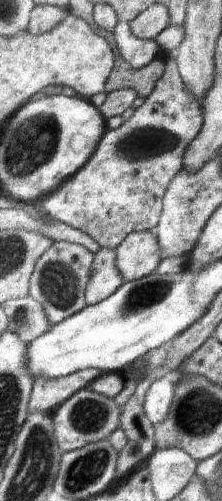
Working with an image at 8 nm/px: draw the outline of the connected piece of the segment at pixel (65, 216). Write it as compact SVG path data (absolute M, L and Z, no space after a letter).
M173 53L161 55L165 62L165 72L160 78L151 97L136 109L134 115L116 130L108 130L90 161L64 181L59 189L45 195L36 206L57 222L79 229L88 234L100 248L116 249L136 231L154 231L162 216L163 202L167 190L176 174L184 167L184 158L191 143L202 132L202 99L194 99L187 94L180 79L178 64Z

